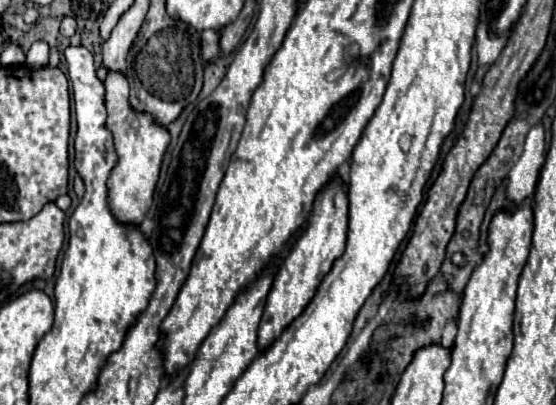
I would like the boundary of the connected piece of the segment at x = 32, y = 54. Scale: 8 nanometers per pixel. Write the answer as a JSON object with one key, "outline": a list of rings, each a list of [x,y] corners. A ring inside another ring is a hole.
{"outline":[[[35,41],[27,51],[27,65],[43,67],[49,61],[49,45],[47,41]]]}

